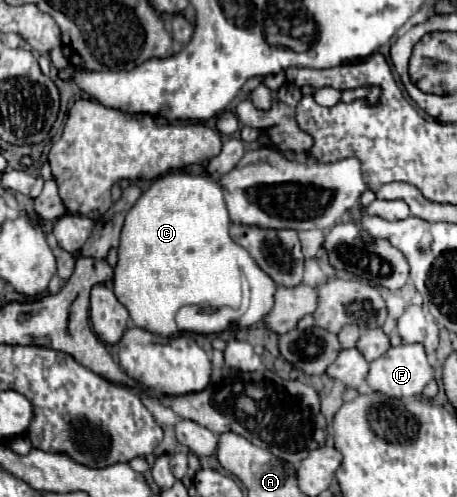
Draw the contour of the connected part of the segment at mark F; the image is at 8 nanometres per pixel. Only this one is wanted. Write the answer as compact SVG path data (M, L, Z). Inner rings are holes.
M403 343L399 347L391 347L385 355L381 355L379 359L375 359L371 363L369 375L367 375L367 385L377 391L383 393L387 397L397 397L397 399L409 399L415 395L421 395L421 391L425 389L425 385L433 379L435 369L431 367L425 347L423 345L409 345Z

